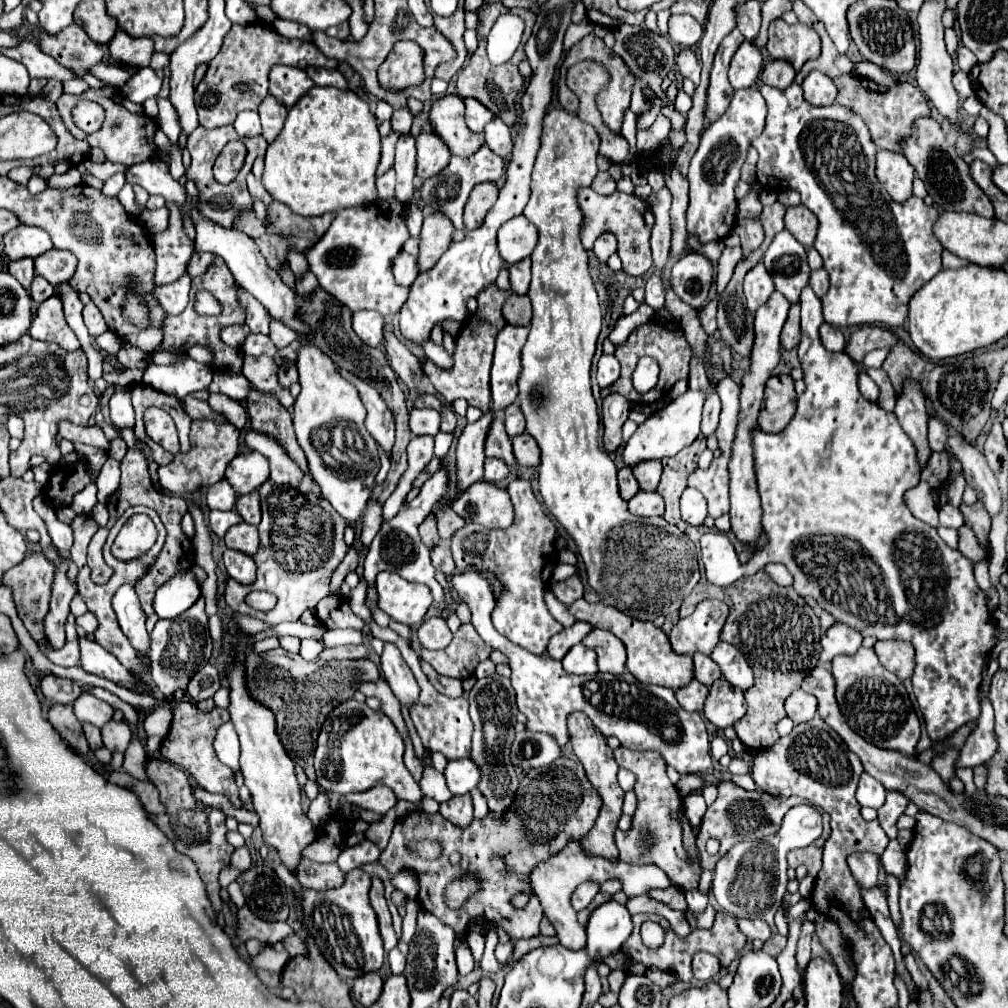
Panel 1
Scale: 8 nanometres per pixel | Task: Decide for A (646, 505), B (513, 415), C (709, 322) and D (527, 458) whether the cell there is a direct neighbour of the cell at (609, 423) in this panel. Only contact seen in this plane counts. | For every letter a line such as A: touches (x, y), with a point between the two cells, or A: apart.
A: apart
B: apart
C: apart
D: apart

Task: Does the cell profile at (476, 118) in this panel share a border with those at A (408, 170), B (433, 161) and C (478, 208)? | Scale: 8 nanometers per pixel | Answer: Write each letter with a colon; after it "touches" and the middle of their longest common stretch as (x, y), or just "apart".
A: apart
B: apart
C: apart

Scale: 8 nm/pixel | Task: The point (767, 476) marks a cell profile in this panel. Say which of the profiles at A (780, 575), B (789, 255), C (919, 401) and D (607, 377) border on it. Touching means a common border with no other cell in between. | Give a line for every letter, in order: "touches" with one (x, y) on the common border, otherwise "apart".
A: touches (788, 571)
B: touches (801, 293)
C: touches (909, 438)
D: apart

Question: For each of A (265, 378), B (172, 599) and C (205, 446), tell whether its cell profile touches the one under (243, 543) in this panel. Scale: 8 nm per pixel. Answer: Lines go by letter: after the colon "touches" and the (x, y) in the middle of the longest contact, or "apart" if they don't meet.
A: apart
B: apart
C: apart

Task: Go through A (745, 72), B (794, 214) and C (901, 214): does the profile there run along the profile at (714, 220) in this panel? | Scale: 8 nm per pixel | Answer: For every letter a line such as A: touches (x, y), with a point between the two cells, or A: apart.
A: touches (744, 88)
B: apart
C: touches (765, 116)

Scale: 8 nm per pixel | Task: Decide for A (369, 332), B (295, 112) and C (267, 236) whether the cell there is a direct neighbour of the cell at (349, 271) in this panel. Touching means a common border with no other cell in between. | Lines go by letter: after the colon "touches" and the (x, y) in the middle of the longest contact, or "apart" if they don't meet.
A: touches (370, 310)
B: touches (358, 206)
C: touches (322, 235)

